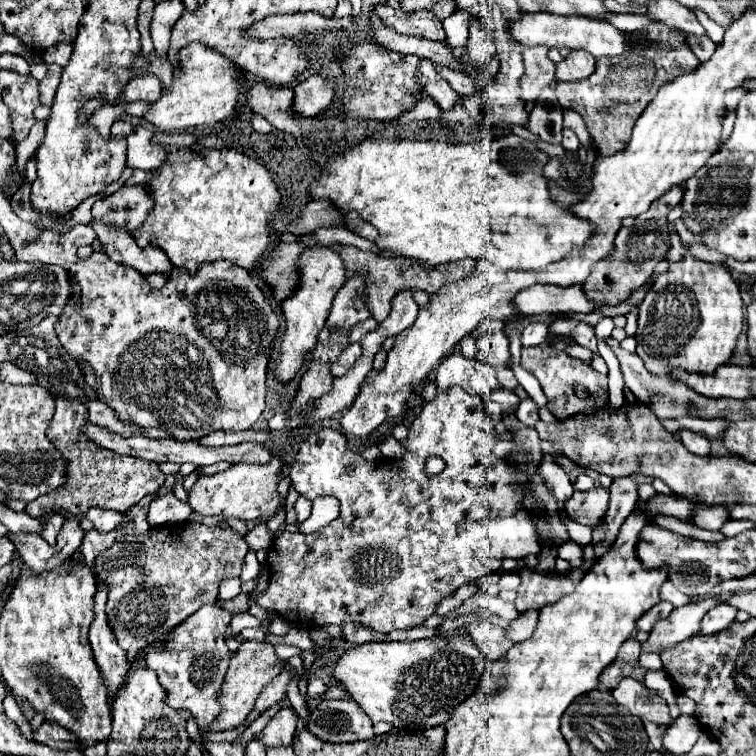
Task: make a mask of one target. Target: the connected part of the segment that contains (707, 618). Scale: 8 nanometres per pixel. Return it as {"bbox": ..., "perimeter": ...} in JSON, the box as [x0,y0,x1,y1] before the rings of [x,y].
{"bbox":[701,602,737,634],"perimeter":[[[721,602],[721,604],[717,604],[715,608],[711,608],[703,616],[703,620],[701,620],[701,632],[703,634],[719,632],[719,630],[727,628],[727,624],[731,624],[735,620],[735,616],[737,616],[737,608]]]}

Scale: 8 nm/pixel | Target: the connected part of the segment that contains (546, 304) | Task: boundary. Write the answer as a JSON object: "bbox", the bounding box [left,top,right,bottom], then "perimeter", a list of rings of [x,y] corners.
{"bbox":[513,284,595,314],"perimeter":[[[533,284],[513,298],[517,314],[555,314],[555,312],[593,312],[595,306],[587,300],[579,284],[575,286],[553,286],[553,284]]]}

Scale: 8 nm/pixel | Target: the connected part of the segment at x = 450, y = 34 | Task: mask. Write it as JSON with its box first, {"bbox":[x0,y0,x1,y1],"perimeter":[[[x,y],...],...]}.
{"bbox":[443,10,469,48],"perimeter":[[[455,10],[447,20],[443,20],[443,28],[445,28],[445,42],[455,48],[455,46],[465,46],[467,40],[469,40],[469,30],[467,30],[467,24],[469,24],[469,12],[461,12],[461,10]]]}

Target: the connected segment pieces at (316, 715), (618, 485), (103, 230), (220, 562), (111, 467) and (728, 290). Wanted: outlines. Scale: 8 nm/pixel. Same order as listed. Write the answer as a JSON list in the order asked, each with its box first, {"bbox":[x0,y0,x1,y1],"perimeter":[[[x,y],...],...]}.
[{"bbox":[309,700,373,742],"perimeter":[[[323,700],[309,716],[309,732],[325,742],[373,738],[373,722],[355,700]]]},{"bbox":[595,476,639,558],"perimeter":[[[621,476],[617,480],[613,480],[613,484],[609,486],[611,492],[611,502],[609,502],[609,510],[605,514],[605,522],[607,522],[607,540],[601,544],[595,544],[595,558],[603,556],[613,540],[617,538],[617,530],[623,524],[623,520],[635,510],[637,500],[639,500],[639,492],[637,492],[637,482],[635,476]]]},{"bbox":[91,220,173,280],"perimeter":[[[95,220],[91,222],[91,226],[95,228],[95,232],[103,244],[103,250],[107,252],[107,256],[111,260],[137,268],[137,272],[141,272],[141,274],[163,274],[167,280],[171,278],[173,264],[169,264],[169,258],[159,248],[155,248],[155,246],[139,248],[127,230],[109,228]]]},{"bbox":[95,522,247,658],"perimeter":[[[193,522],[181,524],[165,524],[149,528],[139,536],[125,536],[115,542],[111,548],[101,552],[95,560],[95,570],[101,580],[109,586],[107,600],[107,616],[109,624],[117,636],[119,646],[133,658],[147,644],[161,640],[169,630],[179,626],[185,618],[197,612],[205,604],[215,604],[219,596],[219,584],[225,578],[237,578],[241,574],[241,566],[247,554],[247,542],[235,530],[221,530],[217,526],[203,526]]]},{"bbox":[25,400,165,518],"perimeter":[[[55,400],[55,416],[47,428],[47,438],[65,458],[65,484],[37,500],[29,502],[25,512],[33,518],[43,518],[45,514],[55,514],[65,510],[67,514],[83,514],[89,508],[107,508],[125,512],[129,506],[137,504],[143,496],[157,492],[165,482],[165,474],[159,470],[157,462],[147,462],[133,456],[123,456],[113,450],[97,446],[83,432],[87,424],[87,408],[75,400]]]},{"bbox":[637,256,743,382],"perimeter":[[[687,256],[685,260],[669,266],[667,272],[655,276],[655,284],[641,302],[637,318],[637,356],[645,362],[645,368],[653,376],[679,382],[677,376],[673,376],[673,372],[709,374],[715,372],[721,364],[727,364],[733,356],[735,342],[743,326],[741,290],[725,266],[693,260]]]}]

